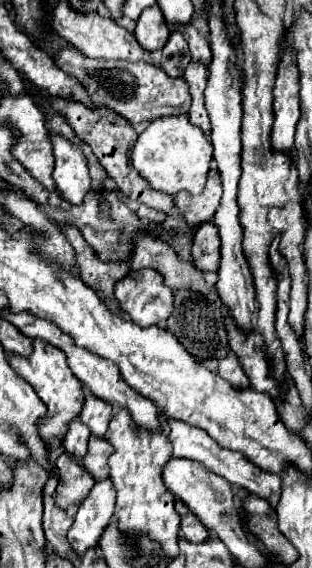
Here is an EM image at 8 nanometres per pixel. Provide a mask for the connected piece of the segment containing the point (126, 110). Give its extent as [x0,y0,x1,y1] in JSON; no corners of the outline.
[55,48,191,124]

